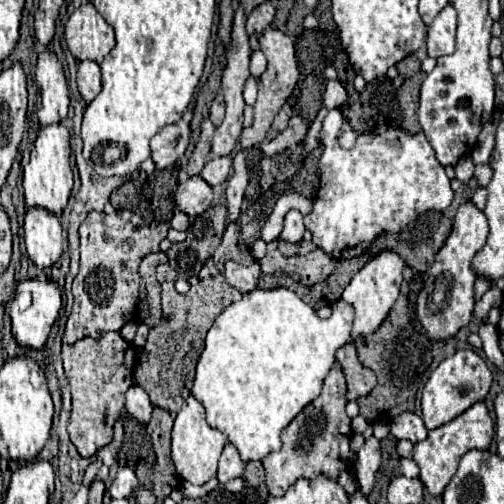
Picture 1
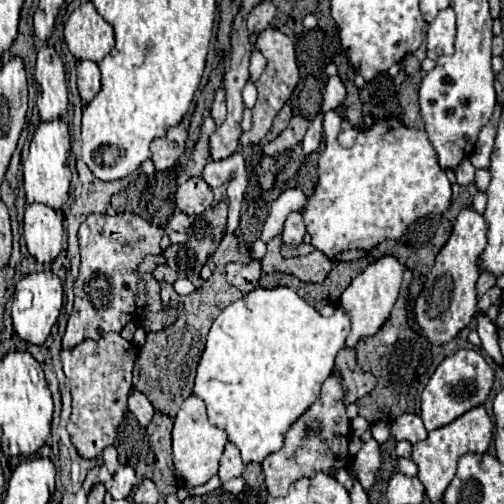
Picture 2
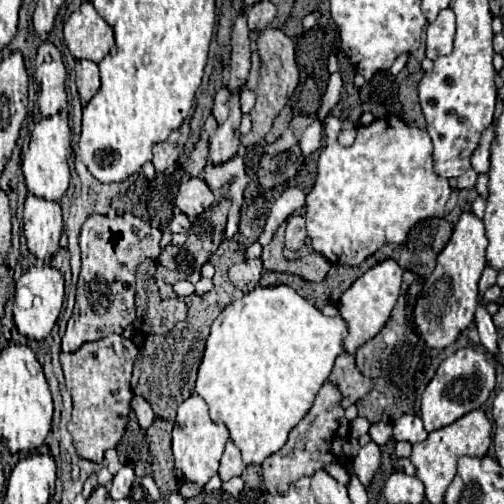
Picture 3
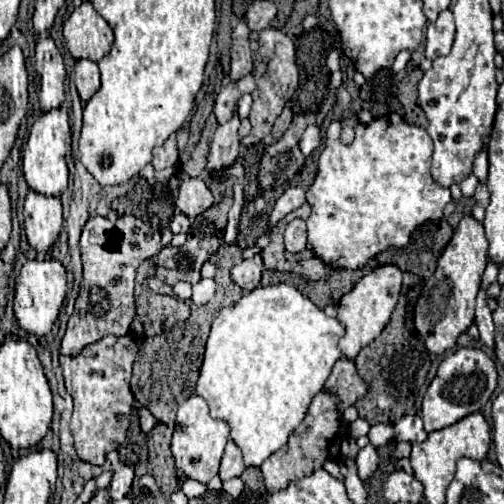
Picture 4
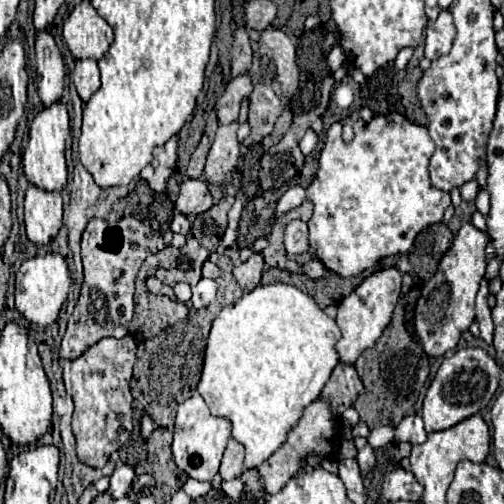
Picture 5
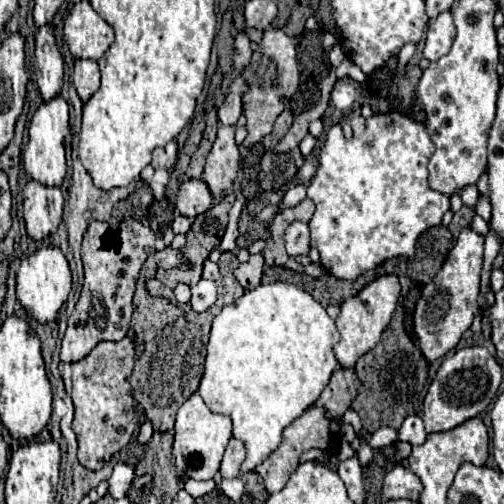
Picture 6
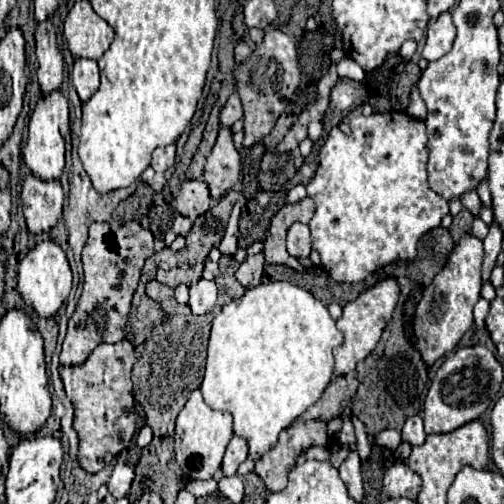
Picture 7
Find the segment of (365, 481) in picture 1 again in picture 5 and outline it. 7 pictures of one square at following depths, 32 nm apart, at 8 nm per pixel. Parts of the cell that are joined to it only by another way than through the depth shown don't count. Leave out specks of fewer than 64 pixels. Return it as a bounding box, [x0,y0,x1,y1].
[356,444,376,476]

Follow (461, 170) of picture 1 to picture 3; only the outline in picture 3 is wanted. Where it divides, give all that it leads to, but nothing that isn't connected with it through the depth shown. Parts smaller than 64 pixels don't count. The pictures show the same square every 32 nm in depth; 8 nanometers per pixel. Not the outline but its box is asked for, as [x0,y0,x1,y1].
[458,166,476,188]

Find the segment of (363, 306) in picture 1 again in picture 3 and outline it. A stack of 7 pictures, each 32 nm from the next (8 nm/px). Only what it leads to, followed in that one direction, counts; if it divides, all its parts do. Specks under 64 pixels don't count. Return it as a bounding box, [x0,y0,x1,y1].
[338,258,402,354]

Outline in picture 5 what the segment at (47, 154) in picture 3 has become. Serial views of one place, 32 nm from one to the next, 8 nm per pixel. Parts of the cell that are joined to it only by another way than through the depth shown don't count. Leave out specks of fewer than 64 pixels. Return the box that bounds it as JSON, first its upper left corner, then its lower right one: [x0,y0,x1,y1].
[22,102,70,192]

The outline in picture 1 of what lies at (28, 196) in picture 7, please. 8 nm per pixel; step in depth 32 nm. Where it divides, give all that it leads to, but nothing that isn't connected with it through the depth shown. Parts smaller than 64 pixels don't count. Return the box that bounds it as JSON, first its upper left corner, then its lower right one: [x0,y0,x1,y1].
[24,208,64,270]

